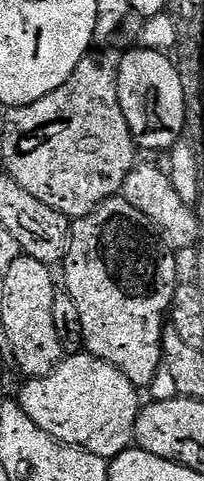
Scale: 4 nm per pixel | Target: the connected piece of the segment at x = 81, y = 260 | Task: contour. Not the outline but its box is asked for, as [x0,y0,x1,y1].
[63,197,179,389]

